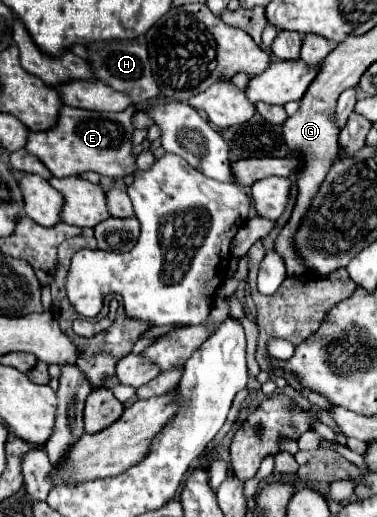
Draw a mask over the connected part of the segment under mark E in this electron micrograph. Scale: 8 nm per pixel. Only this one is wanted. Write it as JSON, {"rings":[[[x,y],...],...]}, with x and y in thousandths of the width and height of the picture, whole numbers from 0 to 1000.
{"rings":[[[164,205],[154,236],[143,248],[117,255],[74,255],[69,294],[90,298],[143,340],[207,340],[228,329],[249,329],[271,340],[329,344],[355,333],[350,306],[350,240],[345,228],[361,217],[355,205],[340,205],[324,217],[249,217],[191,205]]]}

